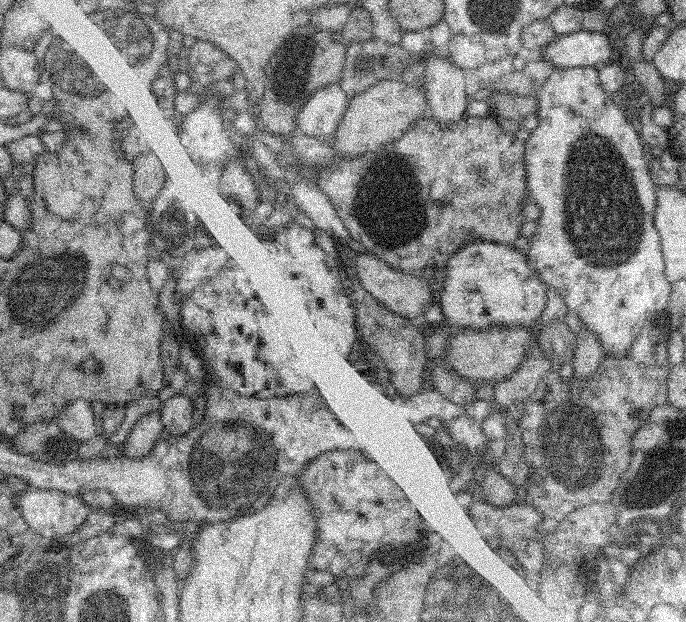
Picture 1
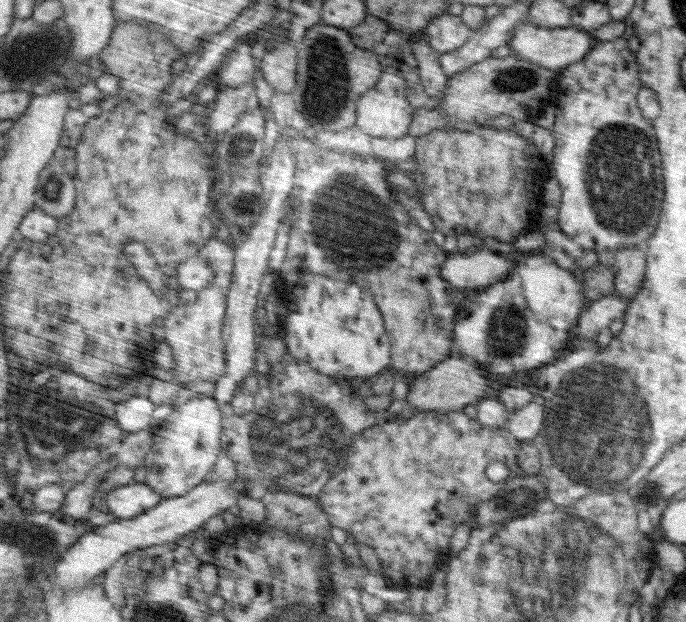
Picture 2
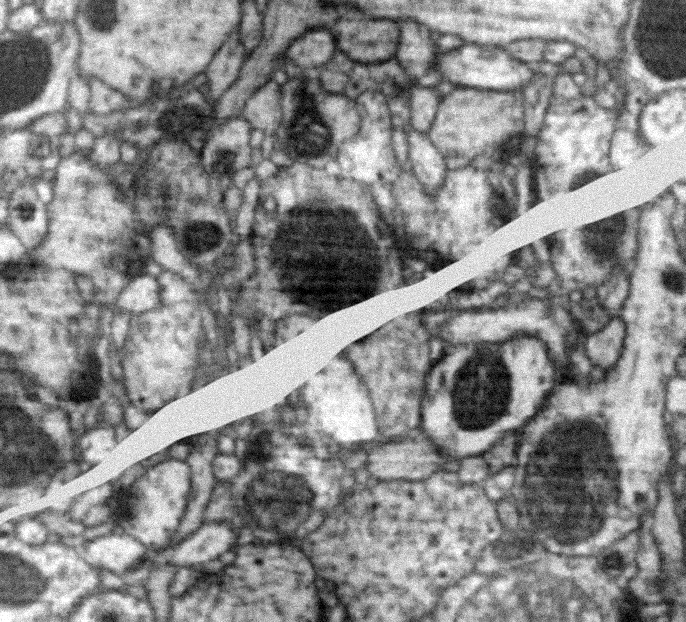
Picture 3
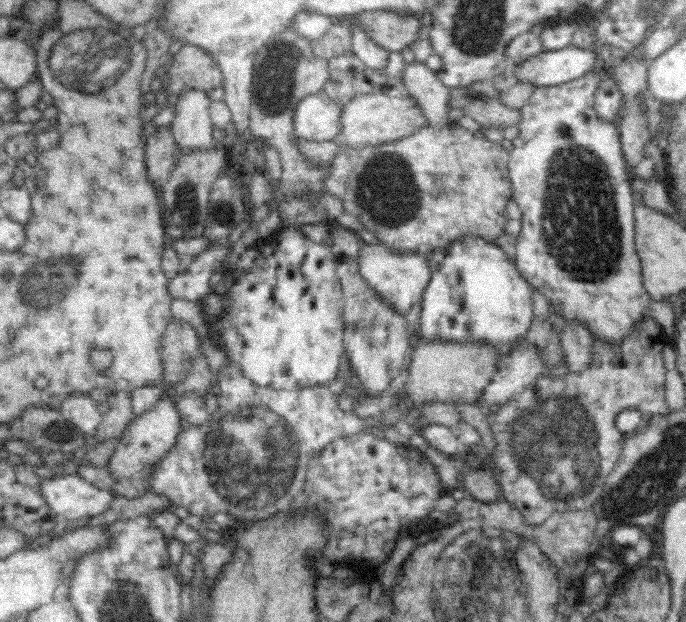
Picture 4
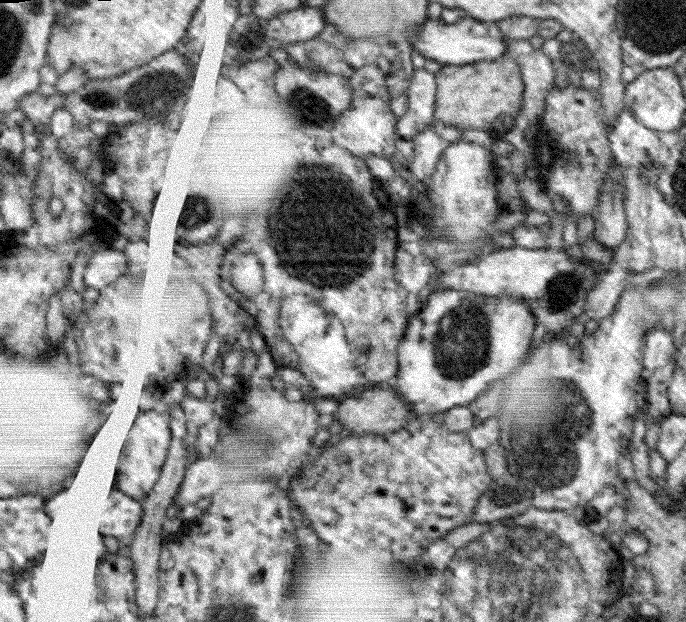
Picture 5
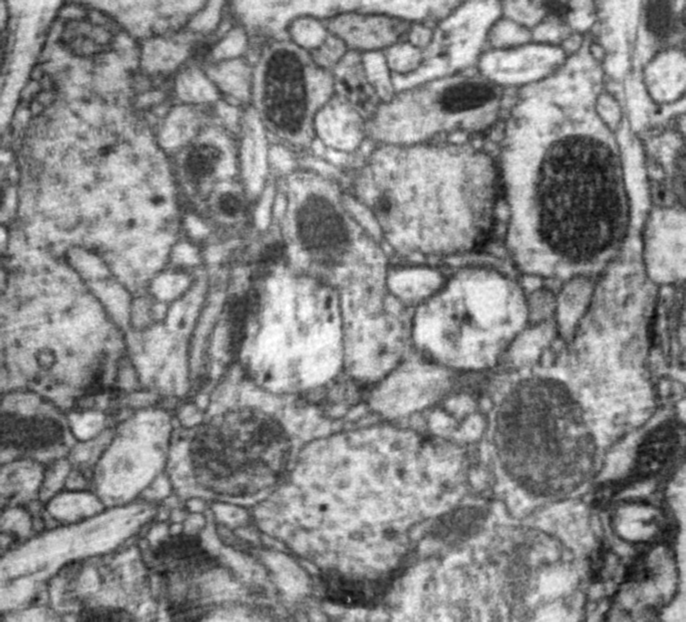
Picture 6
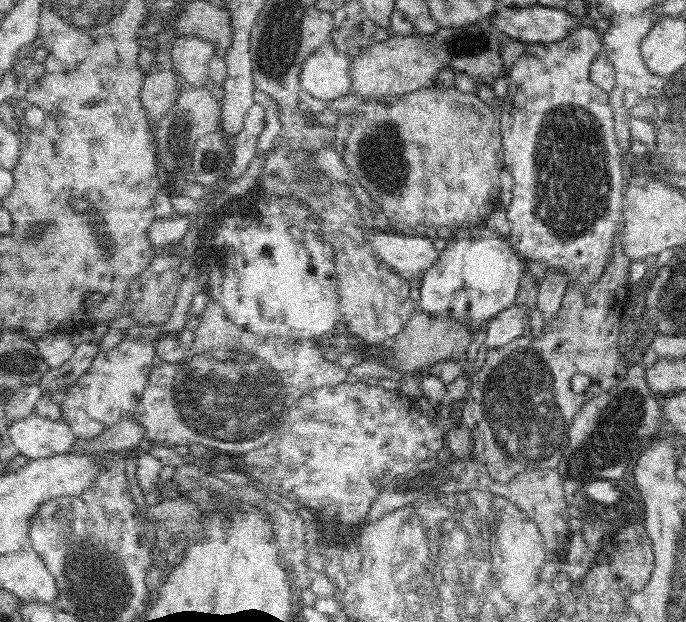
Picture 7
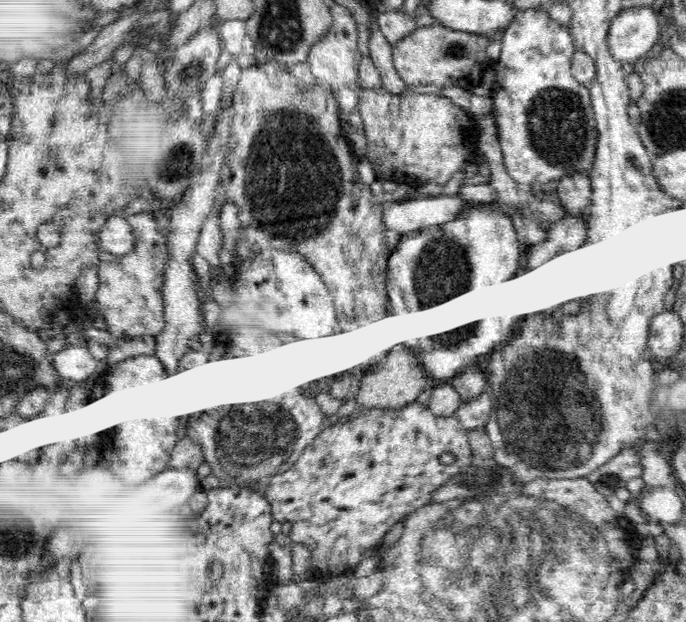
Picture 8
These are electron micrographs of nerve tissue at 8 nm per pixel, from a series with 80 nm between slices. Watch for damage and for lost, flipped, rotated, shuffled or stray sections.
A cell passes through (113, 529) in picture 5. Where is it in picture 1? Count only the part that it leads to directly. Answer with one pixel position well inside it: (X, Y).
(52, 513)

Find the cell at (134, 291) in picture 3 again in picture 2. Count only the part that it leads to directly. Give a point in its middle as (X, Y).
(194, 274)

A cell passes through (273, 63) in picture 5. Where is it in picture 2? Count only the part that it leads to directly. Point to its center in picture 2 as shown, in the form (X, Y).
(279, 66)

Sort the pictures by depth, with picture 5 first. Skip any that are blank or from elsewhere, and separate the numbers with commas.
5, 3, 8, 2, 6, 7, 4, 1

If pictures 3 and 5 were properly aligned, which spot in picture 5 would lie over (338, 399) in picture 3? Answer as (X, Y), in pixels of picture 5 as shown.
(318, 343)

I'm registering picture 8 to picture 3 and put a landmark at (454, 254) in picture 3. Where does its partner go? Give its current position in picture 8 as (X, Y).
(417, 164)

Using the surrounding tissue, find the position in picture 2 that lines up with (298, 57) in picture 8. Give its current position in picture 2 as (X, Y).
(348, 120)

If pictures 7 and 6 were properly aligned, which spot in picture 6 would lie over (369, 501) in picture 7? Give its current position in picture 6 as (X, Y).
(389, 559)

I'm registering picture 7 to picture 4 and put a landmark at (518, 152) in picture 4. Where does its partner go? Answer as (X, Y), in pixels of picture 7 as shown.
(512, 115)

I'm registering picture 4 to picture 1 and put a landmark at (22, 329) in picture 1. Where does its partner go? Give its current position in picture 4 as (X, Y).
(25, 324)

